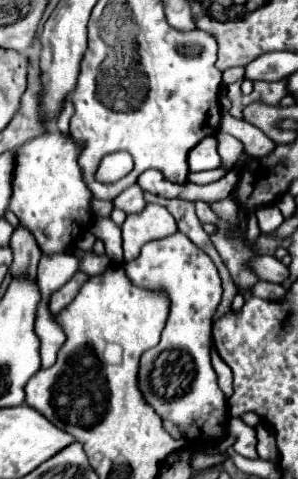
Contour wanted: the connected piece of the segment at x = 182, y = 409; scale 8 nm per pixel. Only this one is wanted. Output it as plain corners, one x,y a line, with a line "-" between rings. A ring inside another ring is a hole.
177,231
167,239
147,243
137,261
125,263
125,271
135,285
165,289
171,299
169,319
159,345
141,357
139,389
143,397
163,419
171,419
179,425
181,433
187,433
193,445
199,445
199,441
223,439
229,415
211,365
211,323
221,301
221,279
213,261
199,247
191,245
187,235
-
157,359
159,371
155,371

